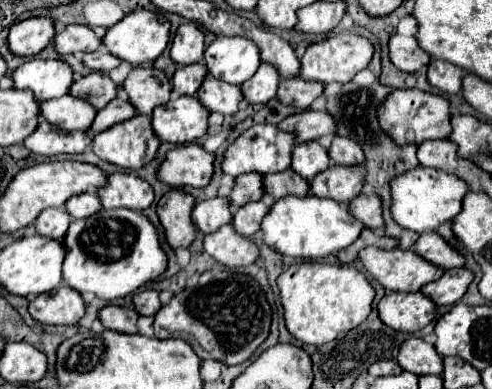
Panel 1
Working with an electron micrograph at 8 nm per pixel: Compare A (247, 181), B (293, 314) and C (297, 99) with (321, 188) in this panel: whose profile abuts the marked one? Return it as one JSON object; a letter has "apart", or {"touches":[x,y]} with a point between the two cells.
{"A":"apart","B":"apart","C":"apart"}

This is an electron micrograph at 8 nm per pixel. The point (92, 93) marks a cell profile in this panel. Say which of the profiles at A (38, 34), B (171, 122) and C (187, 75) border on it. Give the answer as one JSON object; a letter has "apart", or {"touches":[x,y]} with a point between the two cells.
{"A":"apart","B":"apart","C":"apart"}

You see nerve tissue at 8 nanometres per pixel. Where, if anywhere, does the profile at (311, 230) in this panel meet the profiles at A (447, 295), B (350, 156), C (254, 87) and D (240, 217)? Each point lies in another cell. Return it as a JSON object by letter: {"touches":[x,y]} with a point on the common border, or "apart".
{"A":"apart","B":"apart","C":"apart","D":{"touches":[263,218]}}

